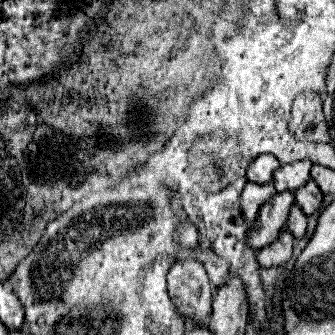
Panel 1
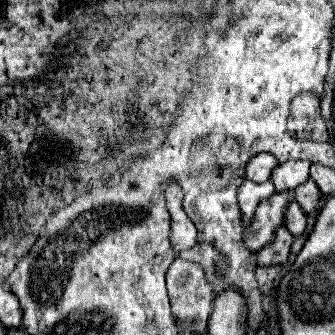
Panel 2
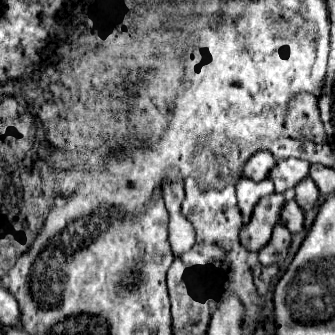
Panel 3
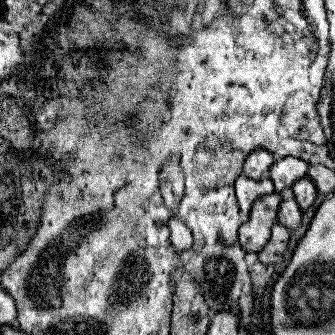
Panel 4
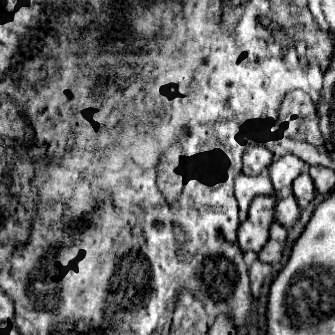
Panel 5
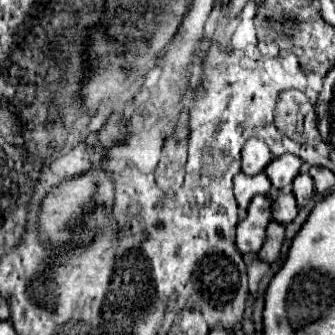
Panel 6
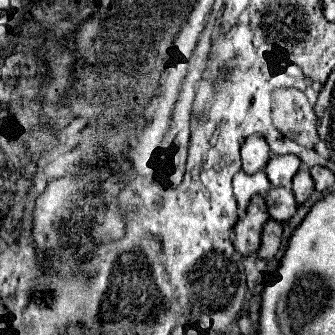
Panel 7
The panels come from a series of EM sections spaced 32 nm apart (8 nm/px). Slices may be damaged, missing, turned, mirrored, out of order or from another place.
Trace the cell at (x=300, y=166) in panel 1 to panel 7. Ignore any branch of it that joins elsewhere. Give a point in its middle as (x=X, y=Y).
(x=281, y=170)

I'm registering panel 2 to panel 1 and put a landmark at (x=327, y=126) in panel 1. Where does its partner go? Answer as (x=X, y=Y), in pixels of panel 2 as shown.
(x=327, y=126)

